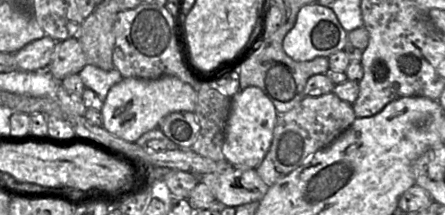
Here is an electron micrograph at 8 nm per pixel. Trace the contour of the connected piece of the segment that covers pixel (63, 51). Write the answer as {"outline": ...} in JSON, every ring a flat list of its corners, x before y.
{"outline":[[76,37,56,42,49,70,61,81,68,75,78,74,87,64,87,59]]}

